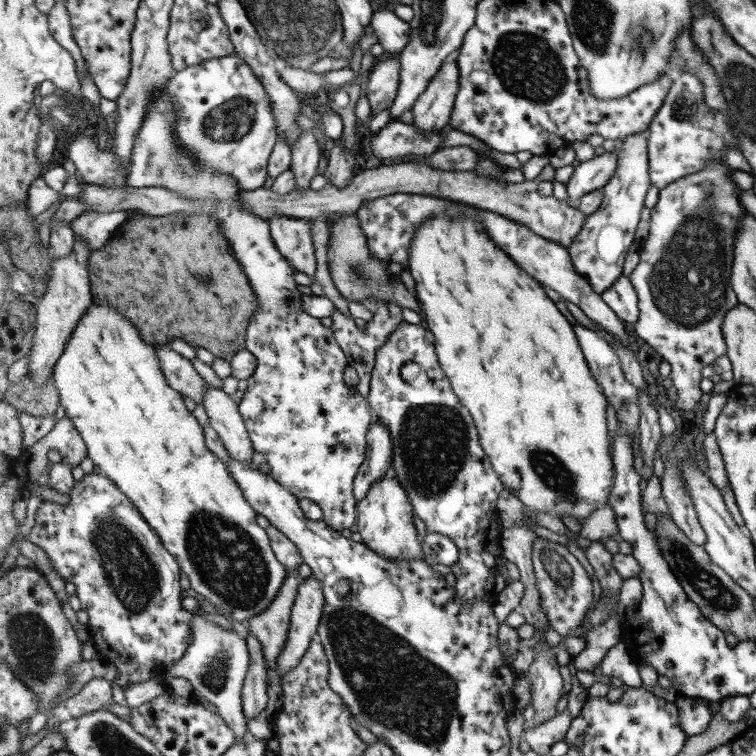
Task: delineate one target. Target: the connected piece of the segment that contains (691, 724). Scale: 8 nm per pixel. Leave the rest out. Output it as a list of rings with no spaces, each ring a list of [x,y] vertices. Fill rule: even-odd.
[[[678,696],[675,704],[680,710],[683,730],[690,737],[701,734],[709,728],[716,709],[714,703],[696,697]]]

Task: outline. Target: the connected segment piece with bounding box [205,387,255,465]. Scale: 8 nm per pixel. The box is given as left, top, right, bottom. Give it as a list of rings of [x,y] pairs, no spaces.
[[[208,387],[205,411],[209,424],[219,433],[232,458],[253,465],[254,444],[239,405],[227,392]]]

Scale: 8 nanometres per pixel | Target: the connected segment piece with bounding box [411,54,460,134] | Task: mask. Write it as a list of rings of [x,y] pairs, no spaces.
[[[454,54],[447,59],[411,110],[413,124],[424,133],[436,133],[449,128],[459,92],[460,74],[456,56]]]

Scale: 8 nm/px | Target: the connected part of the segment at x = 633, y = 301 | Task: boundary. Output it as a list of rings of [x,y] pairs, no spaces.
[[[622,276],[613,287],[602,294],[604,301],[616,312],[621,321],[636,325],[640,308],[638,292],[628,276]]]

